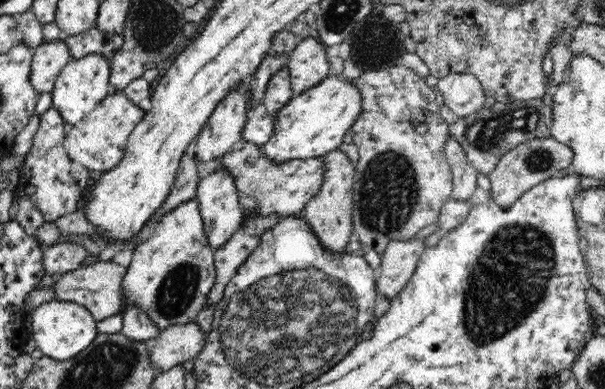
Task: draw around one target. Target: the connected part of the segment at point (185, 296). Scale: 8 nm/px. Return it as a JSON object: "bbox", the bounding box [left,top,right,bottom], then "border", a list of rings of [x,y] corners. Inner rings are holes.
{"bbox":[122,200,217,332],"border":[[[190,200],[177,205],[170,213],[161,217],[150,237],[133,251],[132,262],[122,283],[123,305],[134,304],[135,307],[140,307],[158,325],[159,332],[166,327],[194,321],[209,299],[212,287],[217,283],[214,252],[204,232],[204,220],[198,202]]]}

